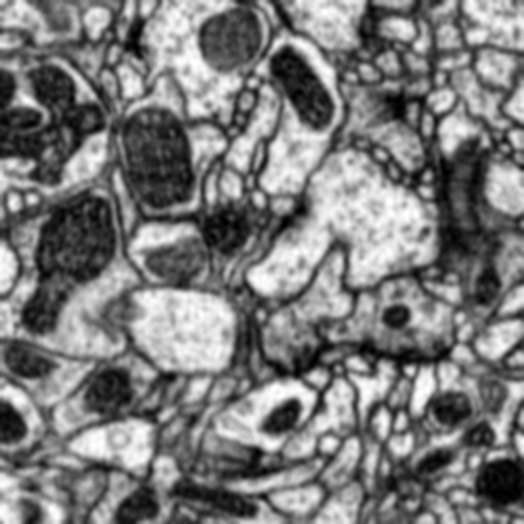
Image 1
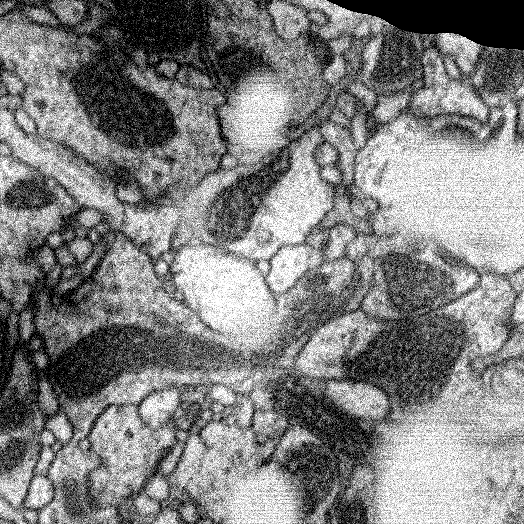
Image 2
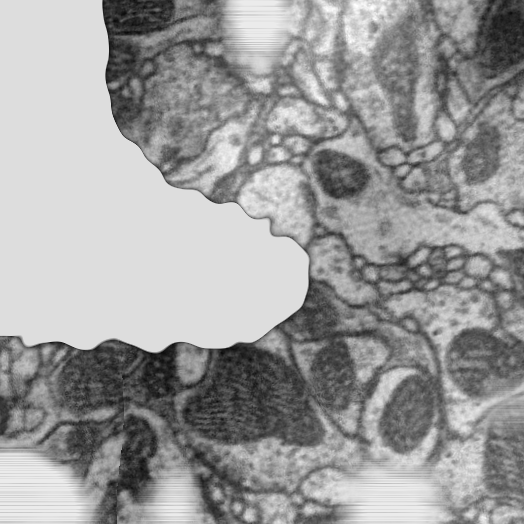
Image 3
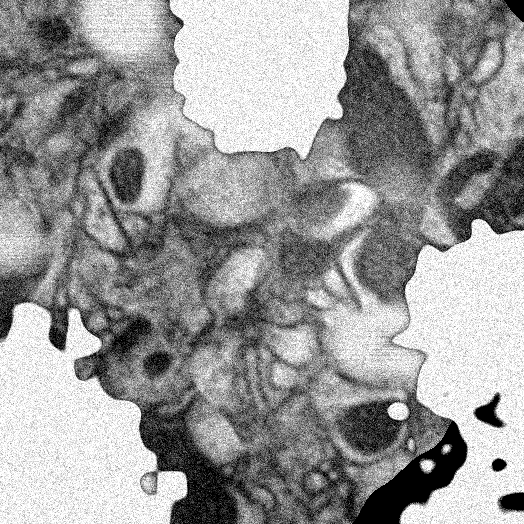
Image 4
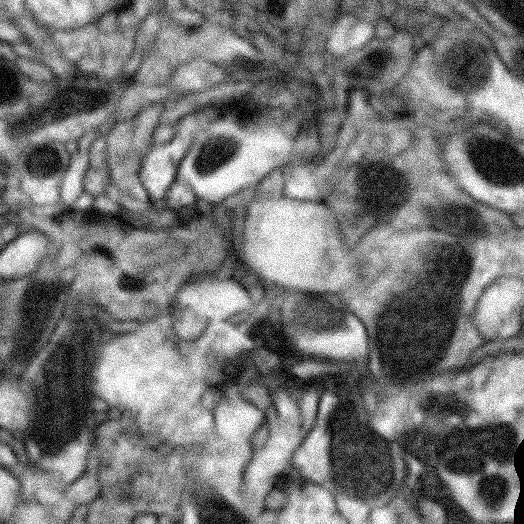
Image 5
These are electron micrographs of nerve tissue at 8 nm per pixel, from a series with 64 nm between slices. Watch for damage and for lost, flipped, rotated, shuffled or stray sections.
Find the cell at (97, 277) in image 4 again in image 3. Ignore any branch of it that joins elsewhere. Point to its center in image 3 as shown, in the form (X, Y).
(195, 179)

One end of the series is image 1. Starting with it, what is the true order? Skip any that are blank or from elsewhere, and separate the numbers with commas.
1, 5, 4, 3, 2

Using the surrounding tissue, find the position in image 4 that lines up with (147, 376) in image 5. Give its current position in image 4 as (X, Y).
(207, 383)

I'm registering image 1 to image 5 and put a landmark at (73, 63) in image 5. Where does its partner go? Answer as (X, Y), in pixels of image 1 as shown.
(426, 507)

